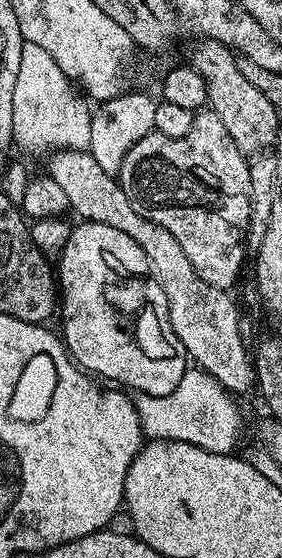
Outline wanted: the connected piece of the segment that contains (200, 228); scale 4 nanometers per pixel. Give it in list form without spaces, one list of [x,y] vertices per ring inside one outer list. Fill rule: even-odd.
[[[204,108],[198,111],[193,120],[193,128],[189,128],[189,132],[180,138],[170,138],[164,134],[152,132],[143,139],[139,139],[137,144],[133,144],[133,148],[130,148],[125,156],[117,177],[119,187],[123,189],[125,196],[129,196],[129,204],[133,204],[133,208],[137,208],[137,212],[141,212],[141,216],[153,220],[153,224],[165,228],[165,232],[173,235],[173,240],[177,240],[177,244],[181,244],[185,256],[189,256],[189,264],[193,264],[197,276],[201,276],[201,280],[205,280],[207,286],[226,291],[232,289],[231,285],[238,280],[239,269],[243,266],[243,256],[245,257],[244,238],[250,224],[250,165],[248,155],[241,153],[237,148],[237,144],[233,144],[233,136],[229,136],[225,124],[221,124],[221,119],[212,110]]]

